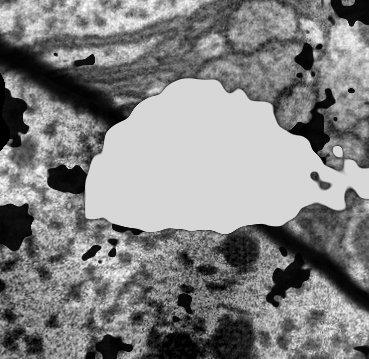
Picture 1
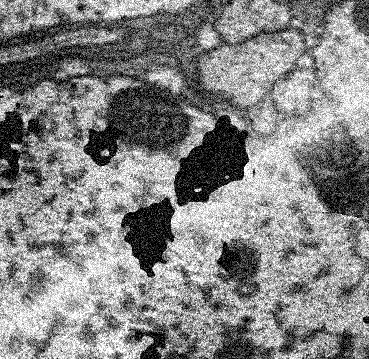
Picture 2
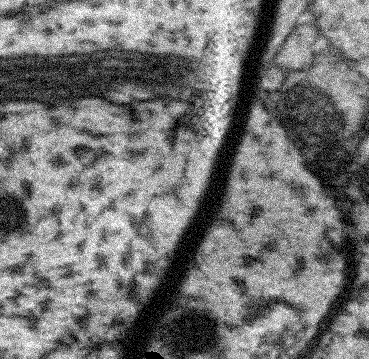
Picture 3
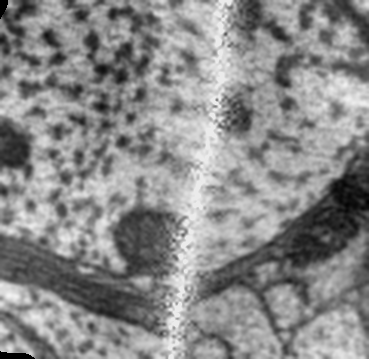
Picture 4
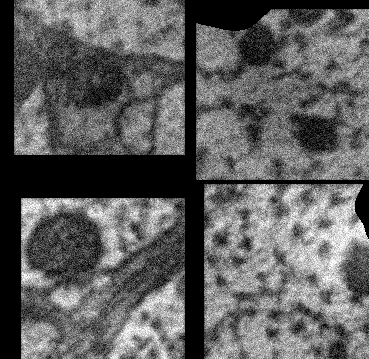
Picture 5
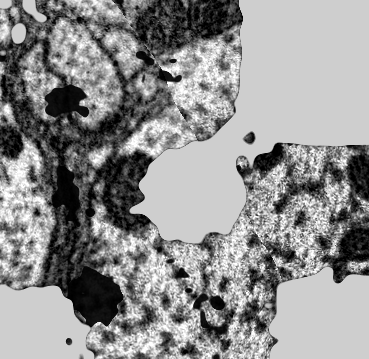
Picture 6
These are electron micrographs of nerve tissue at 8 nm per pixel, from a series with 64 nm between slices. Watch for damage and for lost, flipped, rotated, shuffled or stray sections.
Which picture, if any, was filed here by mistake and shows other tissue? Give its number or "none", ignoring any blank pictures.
none

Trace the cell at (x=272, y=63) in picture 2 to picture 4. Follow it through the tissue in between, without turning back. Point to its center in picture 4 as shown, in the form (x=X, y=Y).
(x=233, y=312)

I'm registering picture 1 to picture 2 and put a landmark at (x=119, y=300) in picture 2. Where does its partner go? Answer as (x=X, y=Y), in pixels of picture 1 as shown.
(x=120, y=283)

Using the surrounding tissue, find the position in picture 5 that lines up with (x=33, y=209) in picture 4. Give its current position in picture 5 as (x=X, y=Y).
(x=366, y=334)

